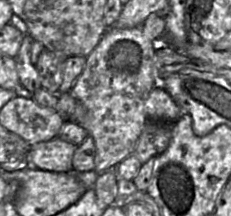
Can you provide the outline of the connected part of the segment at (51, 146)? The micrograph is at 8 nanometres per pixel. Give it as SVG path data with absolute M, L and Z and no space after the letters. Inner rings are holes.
M56 137L31 147L29 158L32 167L56 173L73 171L72 158L76 145Z

